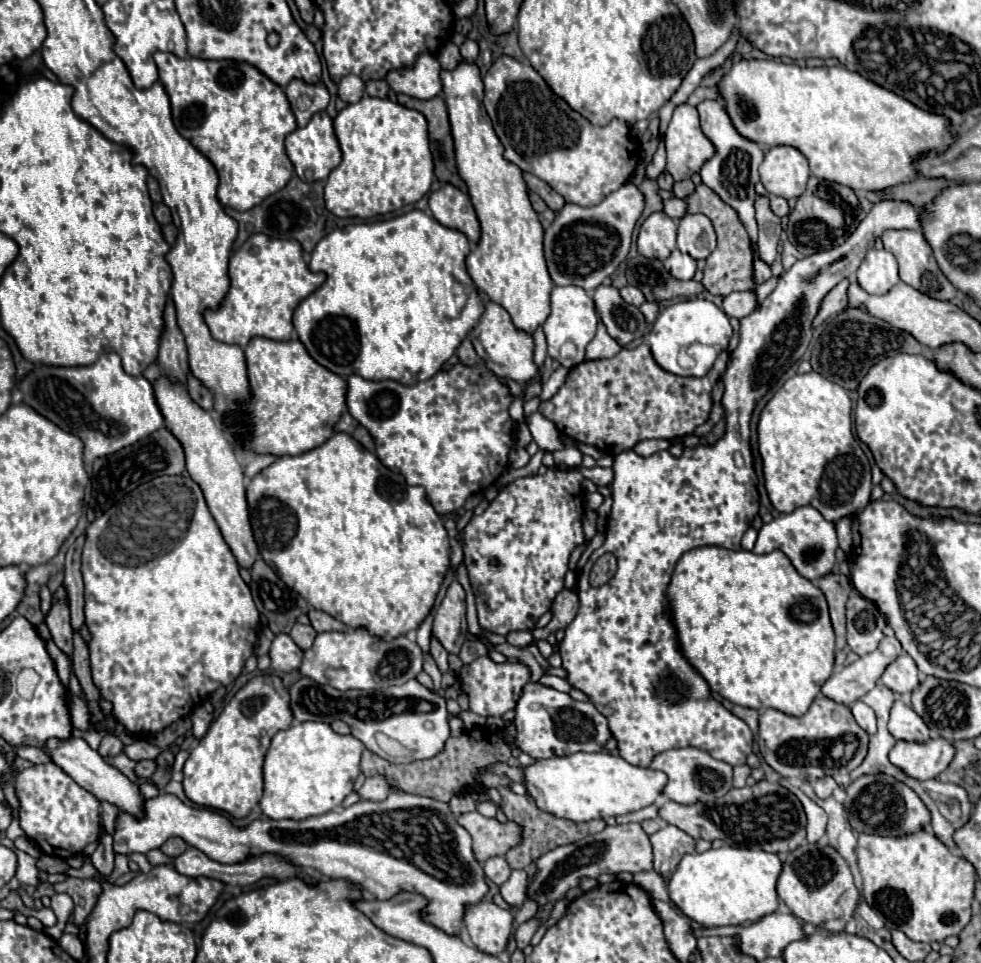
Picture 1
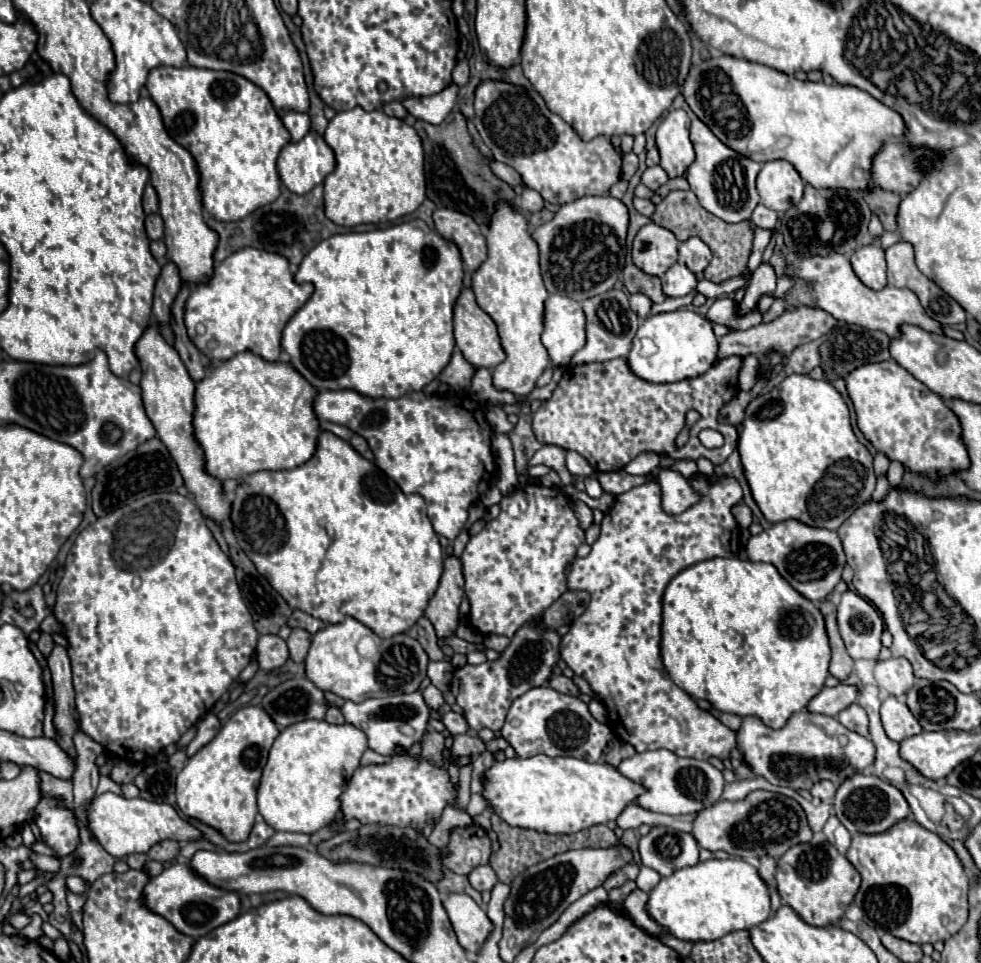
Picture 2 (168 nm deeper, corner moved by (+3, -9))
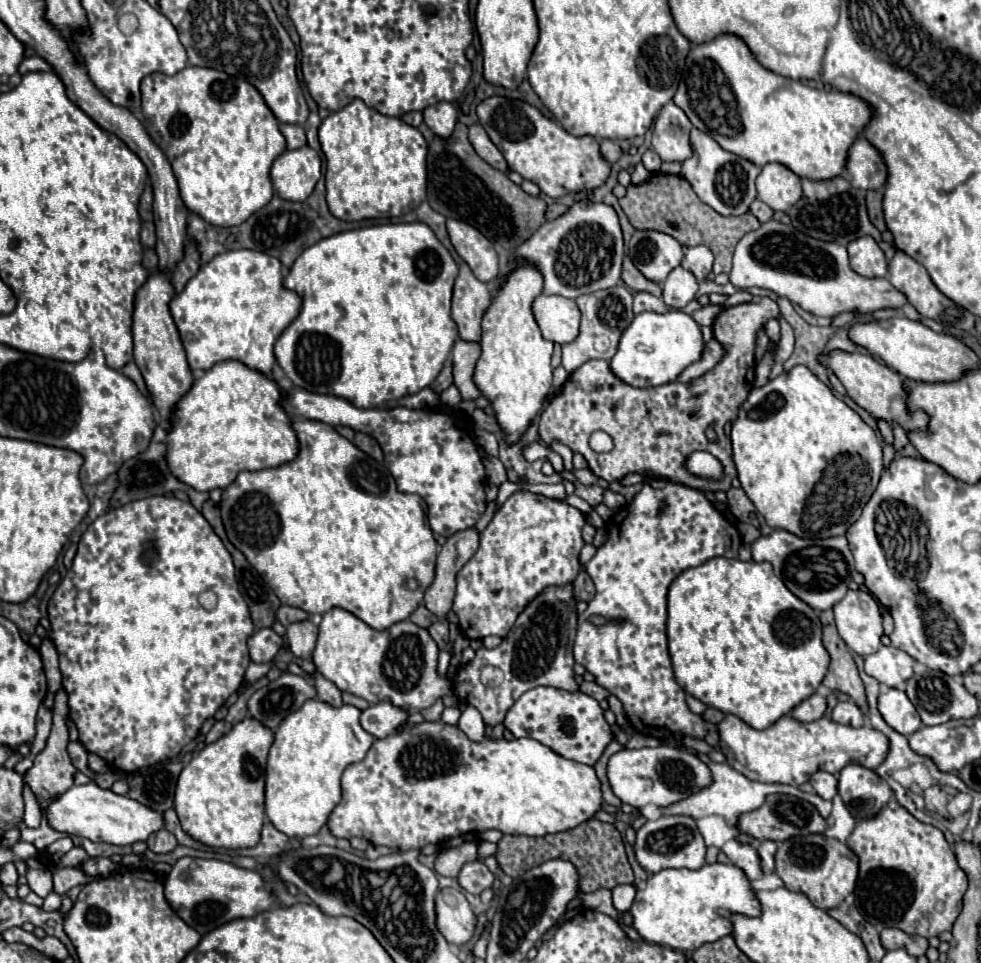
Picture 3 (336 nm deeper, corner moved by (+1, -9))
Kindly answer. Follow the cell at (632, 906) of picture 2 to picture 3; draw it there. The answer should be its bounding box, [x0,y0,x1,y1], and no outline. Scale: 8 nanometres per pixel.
[613,884,637,912]

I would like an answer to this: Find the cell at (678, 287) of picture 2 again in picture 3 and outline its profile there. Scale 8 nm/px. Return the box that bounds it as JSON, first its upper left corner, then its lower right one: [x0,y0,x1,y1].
[663,266,699,310]

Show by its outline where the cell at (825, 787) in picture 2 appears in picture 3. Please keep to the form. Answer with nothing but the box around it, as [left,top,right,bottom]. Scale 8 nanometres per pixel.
[811,772,837,800]

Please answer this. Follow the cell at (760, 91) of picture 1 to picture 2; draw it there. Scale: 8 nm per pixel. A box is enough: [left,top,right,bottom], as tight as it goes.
[683,54,905,188]

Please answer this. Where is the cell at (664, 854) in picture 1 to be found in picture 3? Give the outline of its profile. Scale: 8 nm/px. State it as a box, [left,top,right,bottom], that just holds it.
[635,818,705,874]

